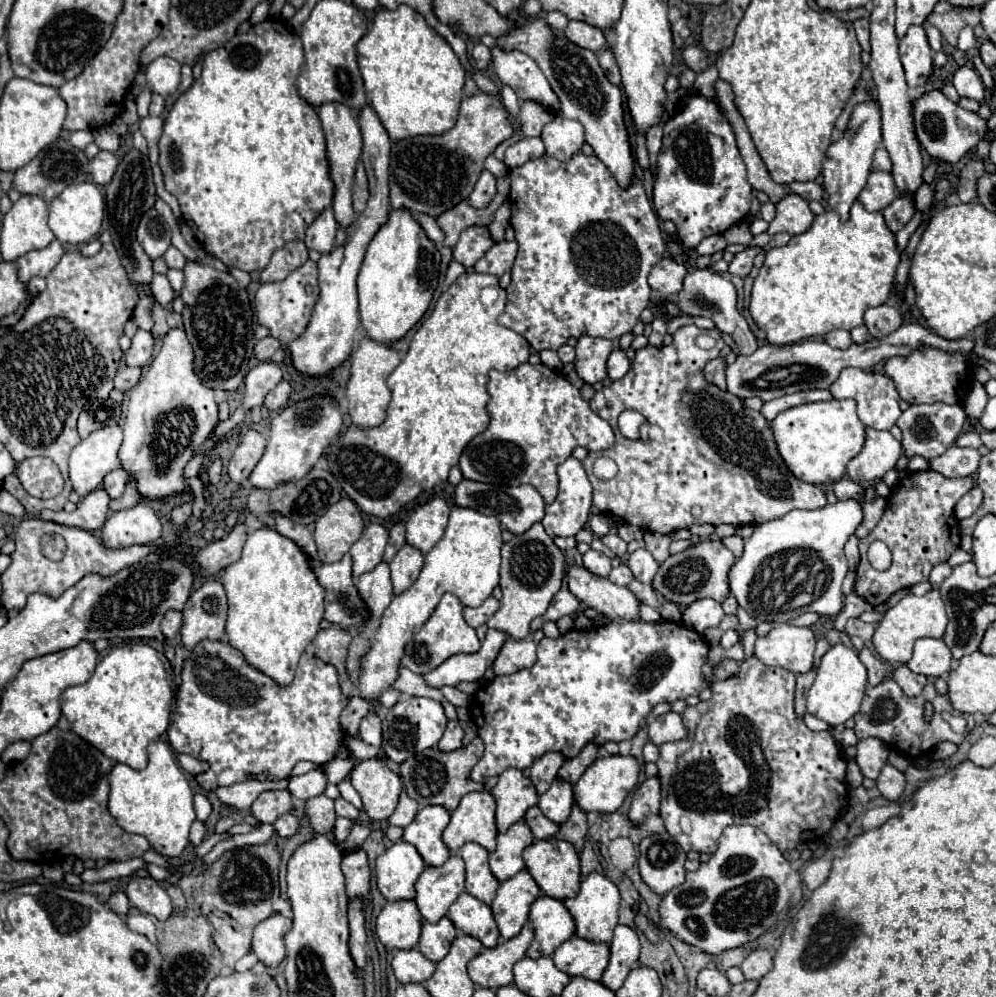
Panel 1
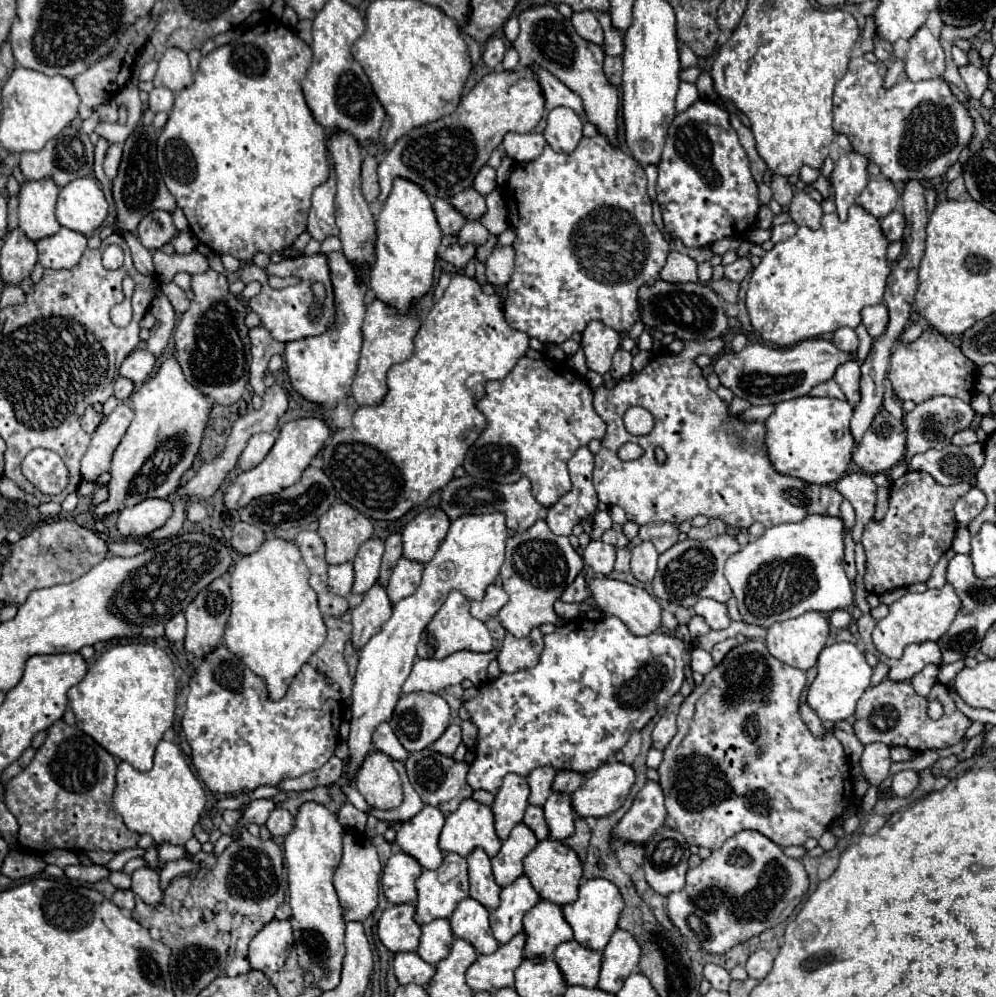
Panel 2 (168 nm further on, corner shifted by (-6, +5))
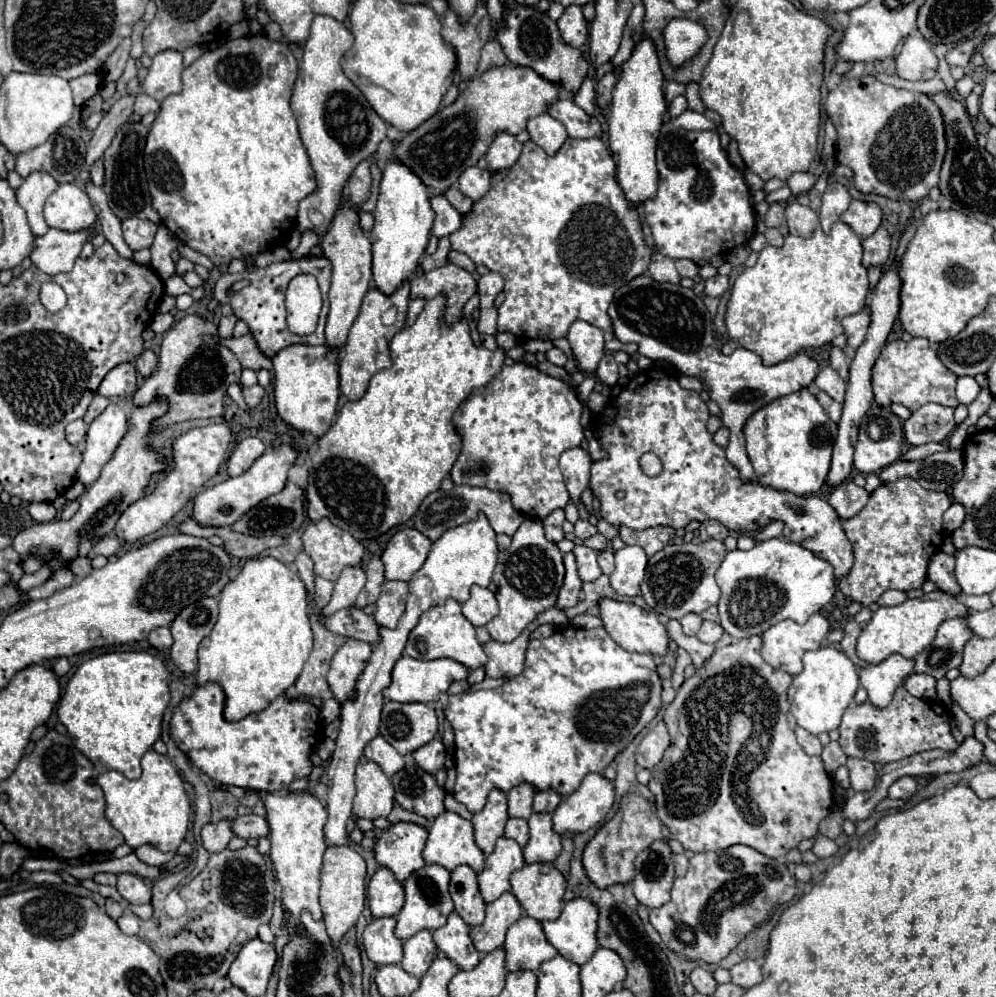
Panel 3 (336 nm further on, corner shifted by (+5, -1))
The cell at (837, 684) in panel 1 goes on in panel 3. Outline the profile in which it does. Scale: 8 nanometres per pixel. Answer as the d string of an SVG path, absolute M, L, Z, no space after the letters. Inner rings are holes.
M832 646L818 648L814 652L804 654L804 670L794 676L794 682L788 690L790 712L794 714L798 726L806 728L810 734L822 734L838 728L840 718L848 704L852 702L856 690L860 686L858 672L854 662L842 652Z

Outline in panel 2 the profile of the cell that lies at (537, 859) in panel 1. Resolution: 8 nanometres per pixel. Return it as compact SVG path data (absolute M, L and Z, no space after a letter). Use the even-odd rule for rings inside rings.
M543 840L535 846L535 850L531 850L525 860L523 860L523 868L525 868L525 876L529 878L531 886L535 888L535 892L543 898L549 900L557 906L565 906L575 902L577 898L577 890L581 884L581 862L577 858L577 854L570 847L565 846L561 841Z

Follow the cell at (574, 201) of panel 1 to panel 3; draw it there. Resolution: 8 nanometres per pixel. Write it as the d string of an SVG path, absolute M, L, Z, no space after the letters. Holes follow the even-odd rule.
M568 138L556 156L548 156L534 142L526 142L522 148L522 154L520 154L520 160L508 170L496 172L492 176L492 186L486 192L486 196L480 198L478 202L474 202L472 212L464 214L464 226L460 230L456 230L454 234L450 234L452 250L464 252L476 264L484 264L486 268L500 272L506 280L506 284L504 284L504 296L506 298L504 298L502 306L498 308L498 332L512 332L520 340L558 340L558 338L564 338L568 334L570 324L576 320L584 320L584 322L588 322L596 328L602 328L602 330L612 328L612 320L608 316L608 306L614 300L614 292L618 288L622 288L624 284L628 284L630 280L634 280L636 276L648 272L648 264L652 258L652 250L644 242L640 216L638 216L636 208L630 204L630 200L626 198L620 184L616 182L614 174L616 174L616 162L600 138L586 138L586 140Z

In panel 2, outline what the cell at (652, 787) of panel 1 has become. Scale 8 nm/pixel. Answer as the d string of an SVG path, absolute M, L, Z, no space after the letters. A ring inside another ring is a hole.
M647 782L633 806L627 814L619 820L619 824L611 832L611 840L627 842L627 844L647 844L657 828L665 822L665 806L663 806L663 792L659 782Z

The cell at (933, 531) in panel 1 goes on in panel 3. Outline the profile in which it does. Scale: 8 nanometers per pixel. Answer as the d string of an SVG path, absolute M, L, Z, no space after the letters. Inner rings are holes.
M902 478L892 484L880 484L872 494L868 504L856 514L852 520L842 520L842 528L854 548L854 566L848 576L840 580L840 590L844 596L868 606L880 598L882 592L896 588L896 590L912 590L920 588L926 580L926 568L930 558L942 548L942 514L950 508L952 500L946 492L932 492L924 490L916 480Z

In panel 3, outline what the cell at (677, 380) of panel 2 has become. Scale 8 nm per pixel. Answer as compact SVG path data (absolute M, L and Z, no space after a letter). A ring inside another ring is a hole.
M644 370L630 378L626 388L608 404L600 414L596 422L596 436L600 446L608 452L606 460L598 460L592 464L592 476L590 476L590 490L600 500L600 516L608 520L614 528L632 528L632 530L646 530L650 526L672 526L672 528L684 528L688 522L698 520L718 520L728 530L746 534L746 532L758 532L764 526L768 526L774 520L784 522L784 538L804 544L808 550L816 552L818 556L824 556L834 566L834 576L842 578L852 568L852 546L842 530L840 516L836 510L818 496L796 496L792 492L774 490L768 486L762 486L758 482L746 482L740 478L740 472L736 472L736 466L728 462L726 452L722 446L718 446L712 440L712 434L706 430L706 422L710 418L710 412L706 408L706 402L700 398L694 390L684 390L678 380L666 376L660 370ZM644 452L656 454L664 470L660 476L650 478L642 474L640 470L640 456Z

